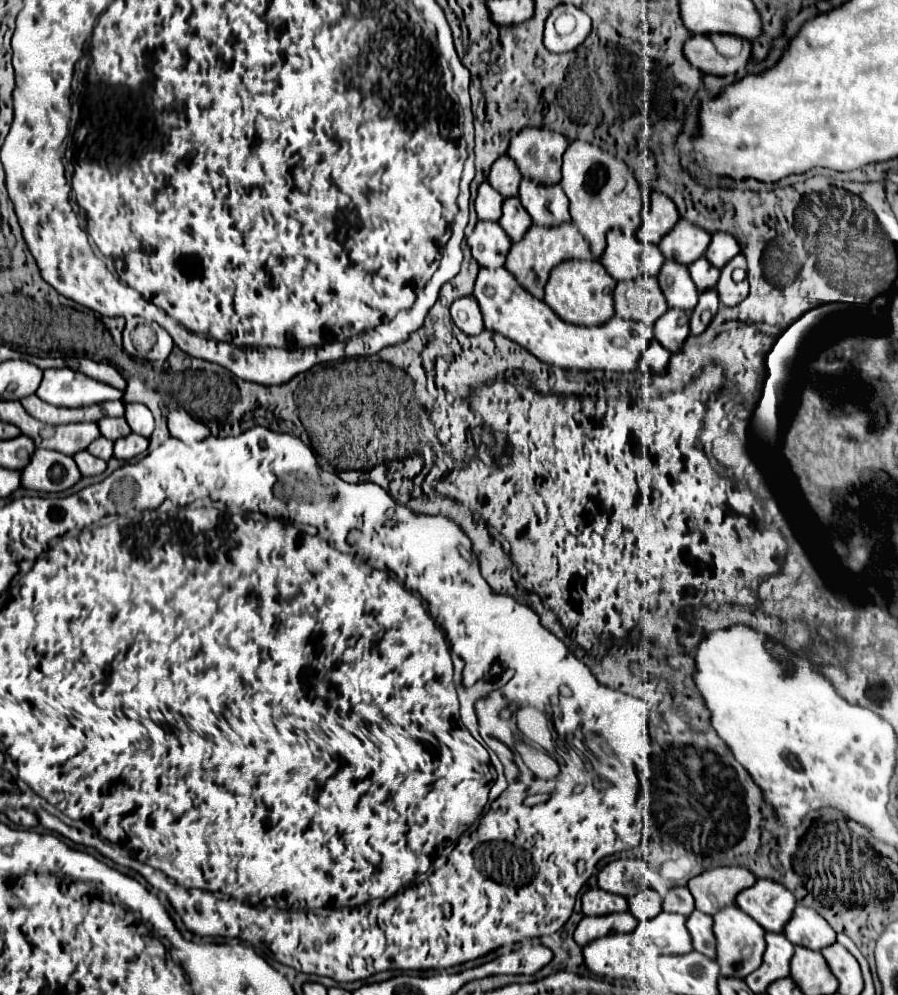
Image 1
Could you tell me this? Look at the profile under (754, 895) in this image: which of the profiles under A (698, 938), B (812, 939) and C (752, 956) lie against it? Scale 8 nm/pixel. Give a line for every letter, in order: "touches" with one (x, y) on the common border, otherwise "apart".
A: apart
B: touches (790, 918)
C: touches (751, 917)

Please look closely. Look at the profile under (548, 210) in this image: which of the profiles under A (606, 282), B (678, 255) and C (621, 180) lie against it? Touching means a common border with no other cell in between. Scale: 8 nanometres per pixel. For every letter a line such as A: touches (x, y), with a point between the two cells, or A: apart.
A: apart
B: apart
C: touches (567, 200)

